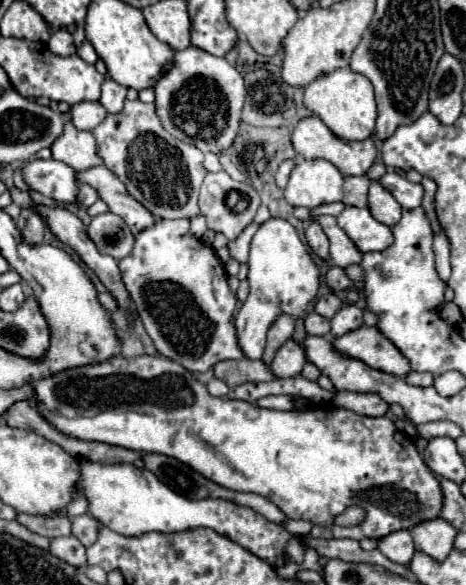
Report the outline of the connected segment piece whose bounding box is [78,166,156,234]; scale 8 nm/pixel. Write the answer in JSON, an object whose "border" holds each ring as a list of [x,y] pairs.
{"border":[[[96,166],[84,174],[78,172],[78,178],[80,182],[90,184],[98,190],[110,212],[122,216],[124,222],[128,222],[132,234],[140,234],[156,222],[156,216],[152,216],[136,198],[132,198],[120,178],[116,178],[116,174],[112,174],[106,166]]]}

